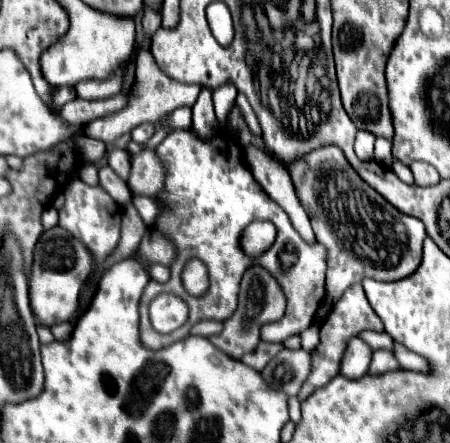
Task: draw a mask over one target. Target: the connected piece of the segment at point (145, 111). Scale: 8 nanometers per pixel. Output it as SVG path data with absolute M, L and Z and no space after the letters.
M141 49L136 56L136 66L138 76L142 80L134 80L130 92L126 94L128 98L128 104L120 110L120 112L114 112L106 118L98 118L98 120L92 120L90 124L84 126L84 134L90 136L90 138L98 138L102 142L114 142L118 136L134 130L138 124L142 122L152 122L156 124L160 120L162 114L168 114L172 112L174 108L178 106L192 106L198 98L198 94L204 90L202 86L190 86L190 84L180 84L175 80L168 78L162 71L158 68L152 54L149 50Z

